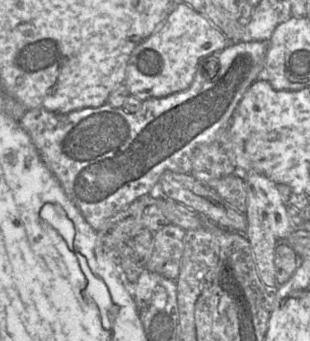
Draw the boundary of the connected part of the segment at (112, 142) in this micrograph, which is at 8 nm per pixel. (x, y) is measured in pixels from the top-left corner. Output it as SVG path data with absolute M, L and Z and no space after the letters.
M252 40L228 44L223 50L199 60L194 80L188 89L142 101L140 109L135 113L128 113L122 107L113 107L109 103L68 113L34 108L24 113L19 124L29 135L42 162L58 180L68 198L97 231L103 228L107 219L134 200L155 191L165 171L191 173L196 148L212 142L217 132L230 124L243 95L264 72L267 46L267 42Z

